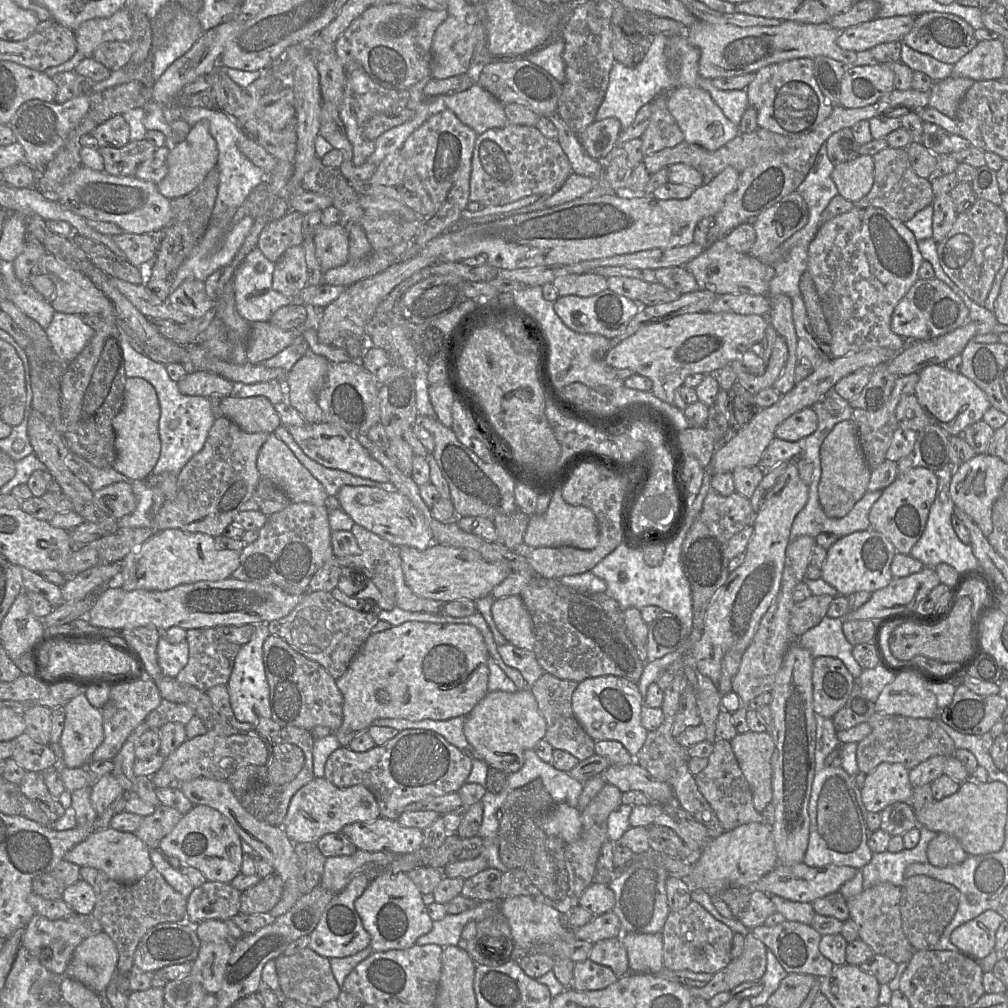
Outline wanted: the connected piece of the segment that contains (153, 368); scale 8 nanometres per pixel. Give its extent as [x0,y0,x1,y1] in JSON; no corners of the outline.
[121,330,214,477]

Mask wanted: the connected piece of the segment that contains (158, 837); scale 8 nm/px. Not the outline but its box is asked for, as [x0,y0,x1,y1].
[135,804,182,849]

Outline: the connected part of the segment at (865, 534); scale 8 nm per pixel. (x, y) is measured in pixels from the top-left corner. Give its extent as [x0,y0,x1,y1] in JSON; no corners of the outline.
[821,528,897,596]

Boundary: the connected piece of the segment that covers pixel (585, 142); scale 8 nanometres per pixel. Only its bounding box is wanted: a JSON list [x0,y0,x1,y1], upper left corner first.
[578,117,621,160]

